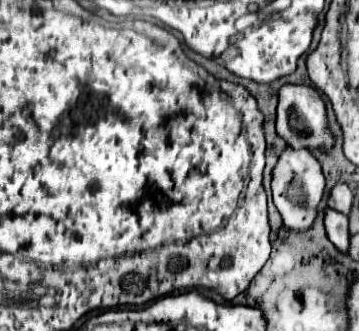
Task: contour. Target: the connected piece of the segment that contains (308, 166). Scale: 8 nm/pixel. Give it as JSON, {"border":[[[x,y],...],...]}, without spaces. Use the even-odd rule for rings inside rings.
{"border":[[[286,149],[280,155],[280,161],[274,169],[274,179],[272,179],[272,197],[274,205],[282,215],[282,221],[288,229],[292,231],[306,231],[312,227],[316,215],[318,215],[318,205],[326,195],[326,181],[320,169],[320,163],[312,157],[308,149]]]}

